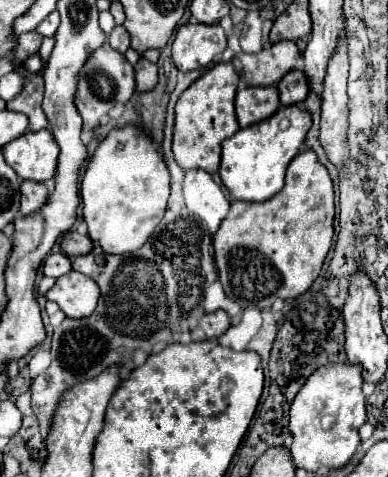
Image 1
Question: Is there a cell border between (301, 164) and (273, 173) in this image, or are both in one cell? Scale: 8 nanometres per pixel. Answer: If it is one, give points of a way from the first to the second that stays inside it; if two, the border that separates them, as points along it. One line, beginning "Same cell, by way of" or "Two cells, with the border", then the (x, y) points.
Two cells, with the border (230, 200), (250, 203), (264, 202), (280, 193), (285, 185), (285, 176), (289, 164), (296, 155), (299, 155), (303, 148)

